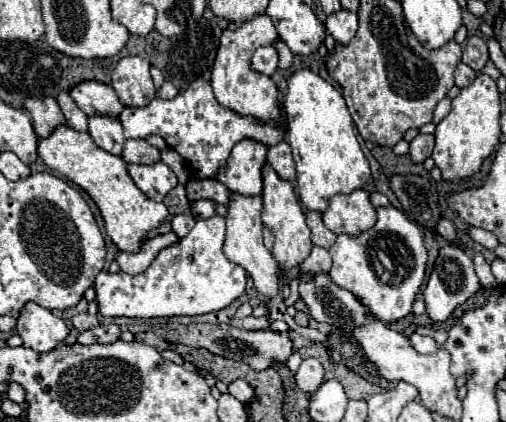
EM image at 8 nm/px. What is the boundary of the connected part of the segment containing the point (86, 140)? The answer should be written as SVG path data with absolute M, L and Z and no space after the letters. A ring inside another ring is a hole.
M61 125L51 137L39 141L39 157L49 169L57 171L89 193L105 219L107 235L119 247L119 251L137 253L145 245L149 231L161 227L169 215L163 203L145 197L145 193L133 185L133 179L127 173L127 163L123 163L121 157L99 149L89 133L79 133L67 125Z

